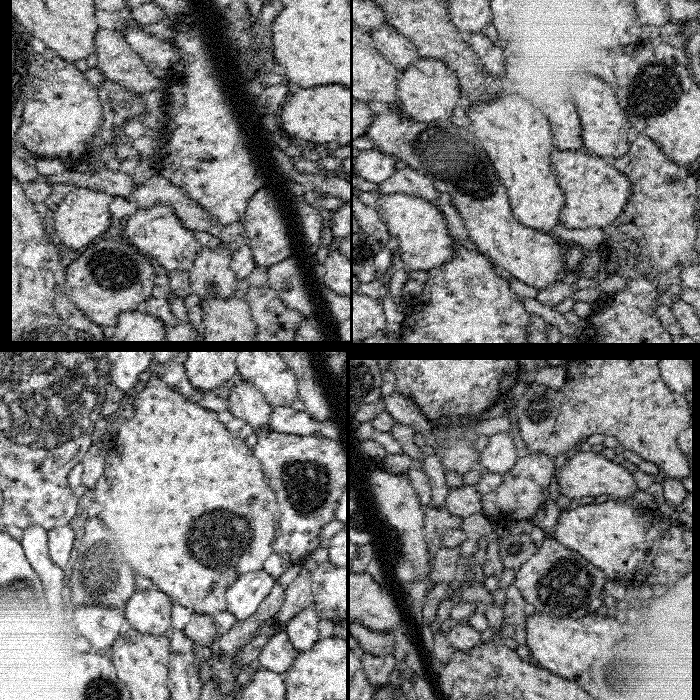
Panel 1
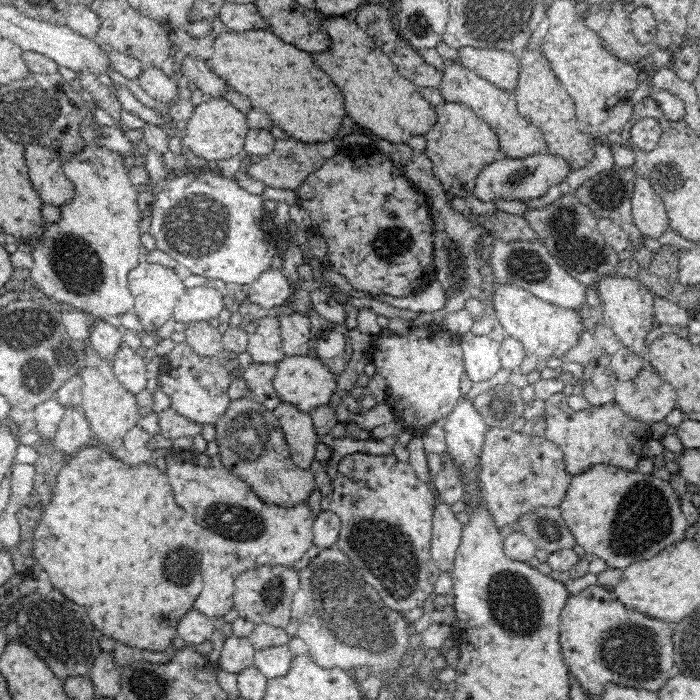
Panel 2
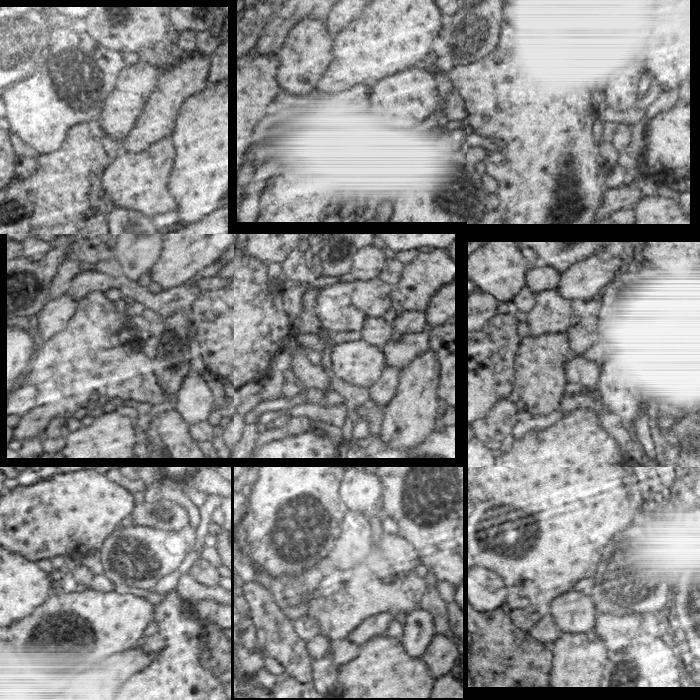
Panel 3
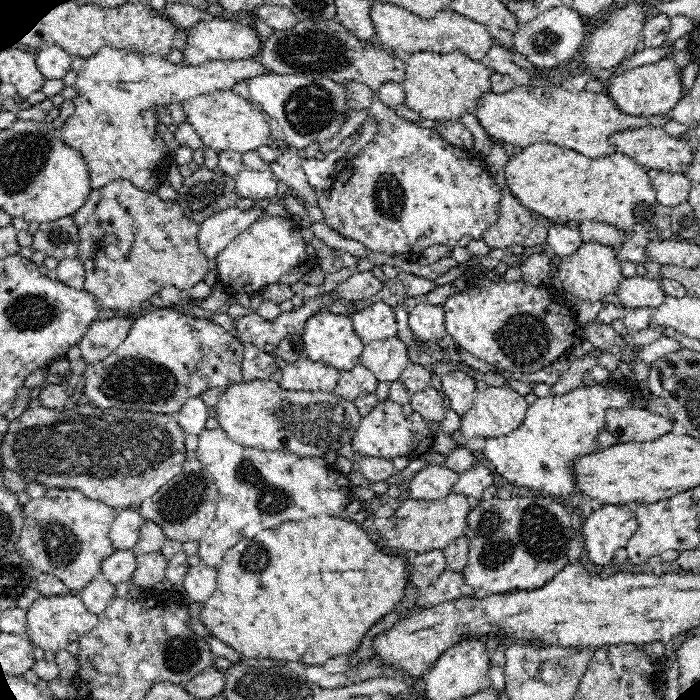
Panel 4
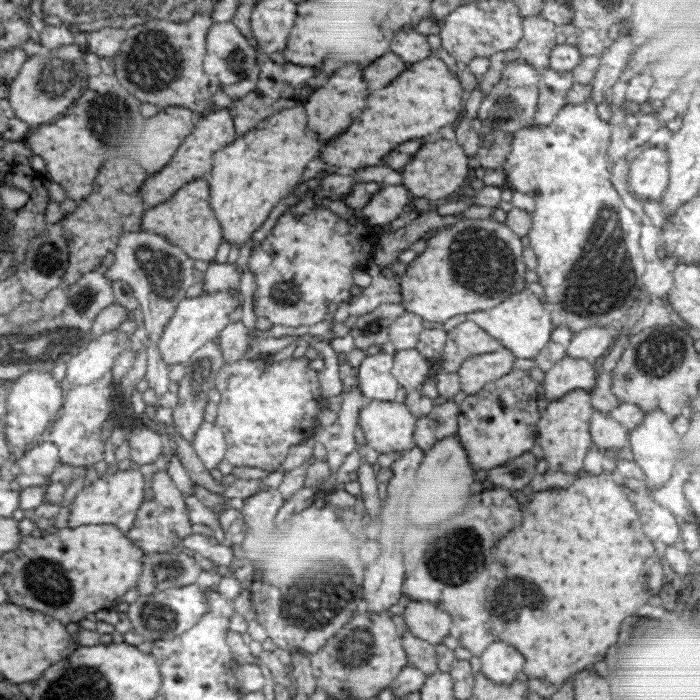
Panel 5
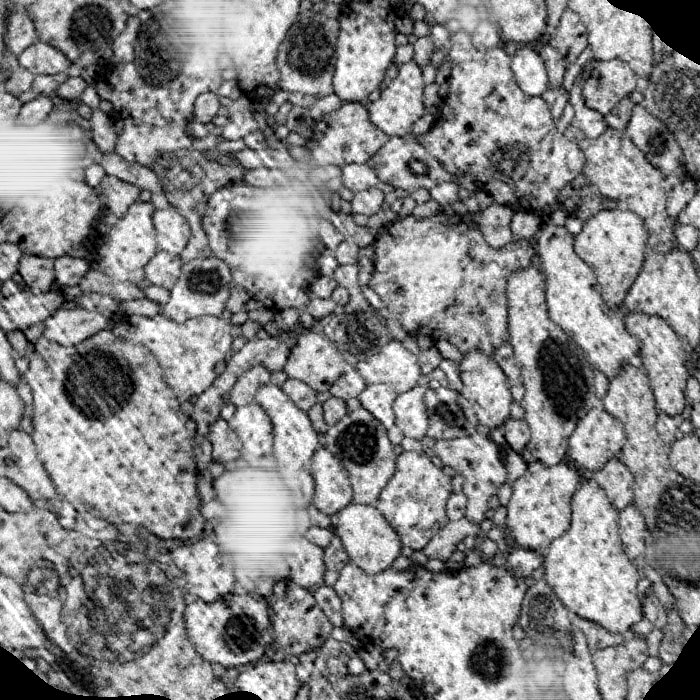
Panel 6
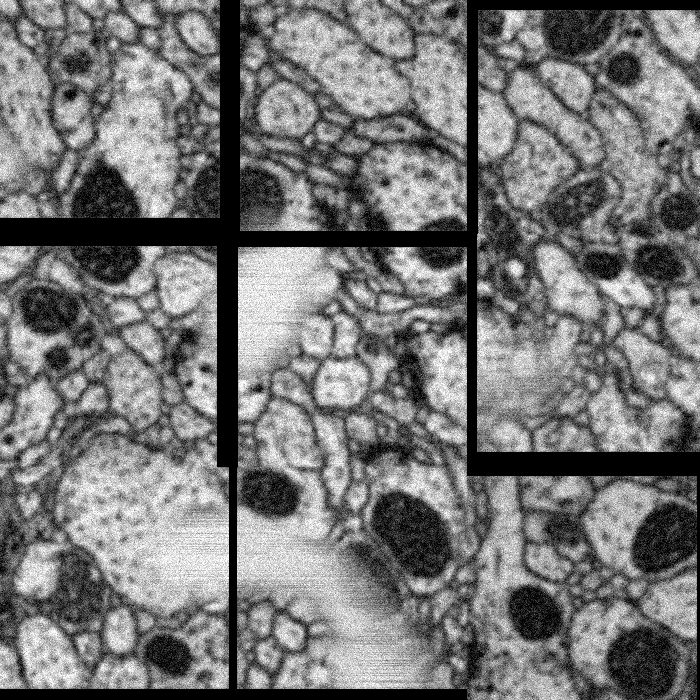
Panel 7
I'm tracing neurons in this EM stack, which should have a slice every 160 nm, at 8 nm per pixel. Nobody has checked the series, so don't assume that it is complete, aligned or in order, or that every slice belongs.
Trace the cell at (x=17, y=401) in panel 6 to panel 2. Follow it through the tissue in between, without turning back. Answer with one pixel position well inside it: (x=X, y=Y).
(x=104, y=675)

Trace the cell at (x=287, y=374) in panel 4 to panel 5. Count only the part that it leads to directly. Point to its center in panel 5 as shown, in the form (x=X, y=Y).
(x=383, y=581)

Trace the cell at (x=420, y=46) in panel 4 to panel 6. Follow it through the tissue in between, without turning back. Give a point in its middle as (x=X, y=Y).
(x=662, y=354)

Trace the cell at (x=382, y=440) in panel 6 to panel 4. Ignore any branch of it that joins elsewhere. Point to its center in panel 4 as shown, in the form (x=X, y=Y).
(x=460, y=389)

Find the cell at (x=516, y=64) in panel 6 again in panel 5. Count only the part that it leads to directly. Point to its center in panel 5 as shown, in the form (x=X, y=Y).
(x=97, y=358)

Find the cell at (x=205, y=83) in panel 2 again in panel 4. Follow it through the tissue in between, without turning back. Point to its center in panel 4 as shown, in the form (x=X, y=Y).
(x=685, y=255)

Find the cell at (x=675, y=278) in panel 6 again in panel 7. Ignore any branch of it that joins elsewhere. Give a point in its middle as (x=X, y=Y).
(x=571, y=84)

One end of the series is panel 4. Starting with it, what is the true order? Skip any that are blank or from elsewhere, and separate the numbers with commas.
4, 2, 7, 5, 3, 1, 6

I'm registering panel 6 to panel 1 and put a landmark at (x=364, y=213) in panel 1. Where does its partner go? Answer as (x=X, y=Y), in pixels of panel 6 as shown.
(x=472, y=429)

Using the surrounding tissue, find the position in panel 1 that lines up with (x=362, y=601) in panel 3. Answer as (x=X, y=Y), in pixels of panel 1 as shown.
(x=363, y=611)

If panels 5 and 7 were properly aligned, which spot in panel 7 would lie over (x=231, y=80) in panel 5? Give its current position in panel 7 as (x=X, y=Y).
(x=504, y=34)

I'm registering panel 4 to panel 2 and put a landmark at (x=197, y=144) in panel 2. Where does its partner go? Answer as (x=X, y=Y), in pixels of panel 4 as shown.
(x=588, y=288)

